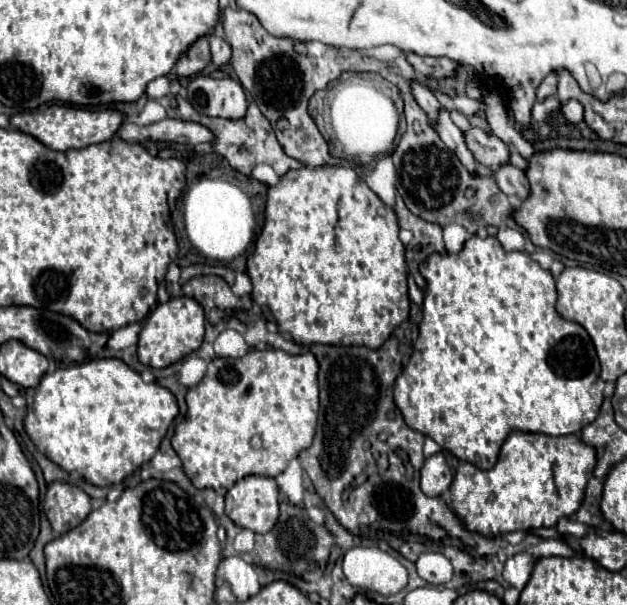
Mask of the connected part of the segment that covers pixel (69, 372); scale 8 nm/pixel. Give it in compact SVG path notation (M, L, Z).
M91 359L45 373L39 387L29 391L23 425L29 439L47 459L67 473L77 471L89 483L105 487L121 483L135 469L139 469L143 461L151 461L177 413L179 407L171 391L157 383L145 383L141 375L127 367L121 359Z

